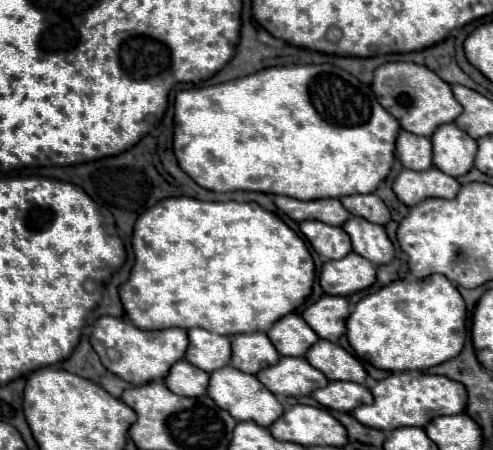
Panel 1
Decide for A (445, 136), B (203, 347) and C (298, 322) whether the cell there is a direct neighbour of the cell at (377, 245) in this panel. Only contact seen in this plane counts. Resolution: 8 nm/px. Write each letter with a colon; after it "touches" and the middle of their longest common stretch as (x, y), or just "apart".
A: apart
B: apart
C: apart

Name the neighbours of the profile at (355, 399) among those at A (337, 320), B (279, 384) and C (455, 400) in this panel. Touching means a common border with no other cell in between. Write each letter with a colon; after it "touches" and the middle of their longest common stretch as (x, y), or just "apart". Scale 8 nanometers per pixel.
A: apart
B: touches (319, 388)
C: touches (366, 404)

